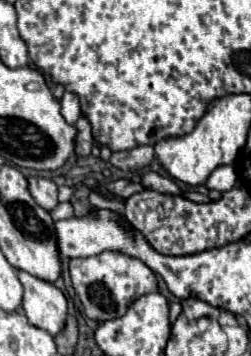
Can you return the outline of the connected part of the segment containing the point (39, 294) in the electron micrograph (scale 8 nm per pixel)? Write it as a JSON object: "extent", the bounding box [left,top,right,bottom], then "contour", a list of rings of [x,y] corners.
{"extent":[18,270,66,336],"contour":[[[18,270],[18,278],[24,286],[22,308],[26,312],[28,322],[56,336],[66,320],[66,296],[52,282],[36,278],[24,270]]]}

